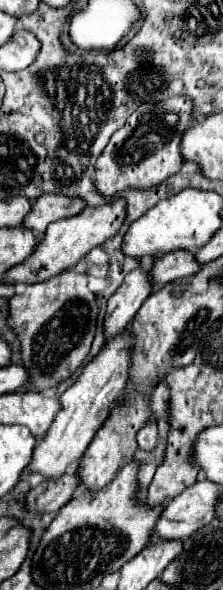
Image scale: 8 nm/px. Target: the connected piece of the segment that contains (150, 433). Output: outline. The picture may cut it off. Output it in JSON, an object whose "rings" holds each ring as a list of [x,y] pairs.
{"rings":[[[148,424],[138,432],[138,448],[140,450],[154,450],[158,446],[158,428],[156,424]]]}

